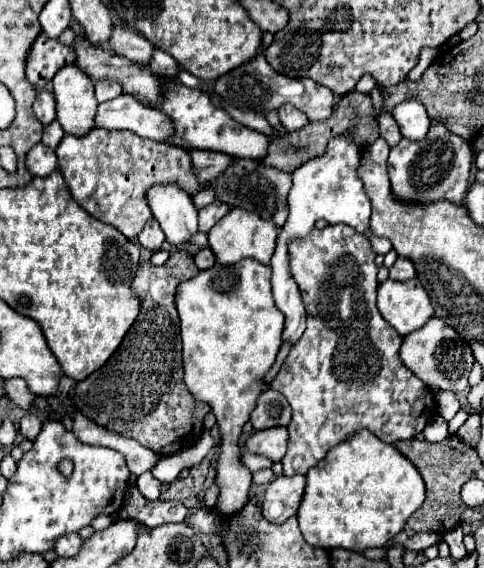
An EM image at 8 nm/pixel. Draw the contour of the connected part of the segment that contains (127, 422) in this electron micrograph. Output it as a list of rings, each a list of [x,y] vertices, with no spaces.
[[[178,249],[170,255],[170,259],[156,267],[150,261],[142,261],[138,265],[138,273],[132,281],[132,289],[140,297],[140,315],[136,317],[134,325],[130,327],[128,335],[120,343],[118,351],[108,359],[108,363],[94,371],[88,379],[80,381],[76,385],[72,403],[74,407],[84,413],[90,421],[106,427],[108,431],[120,433],[124,437],[136,439],[140,445],[152,449],[158,455],[174,455],[188,447],[192,447],[200,435],[202,435],[202,421],[210,407],[206,403],[196,401],[188,387],[182,381],[182,343],[180,343],[180,321],[178,311],[174,305],[176,287],[198,273],[198,267],[194,265],[192,255],[186,249]]]

